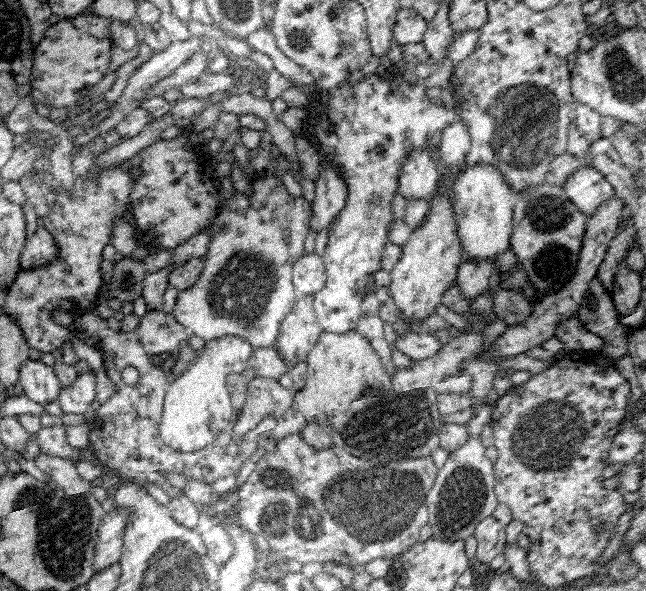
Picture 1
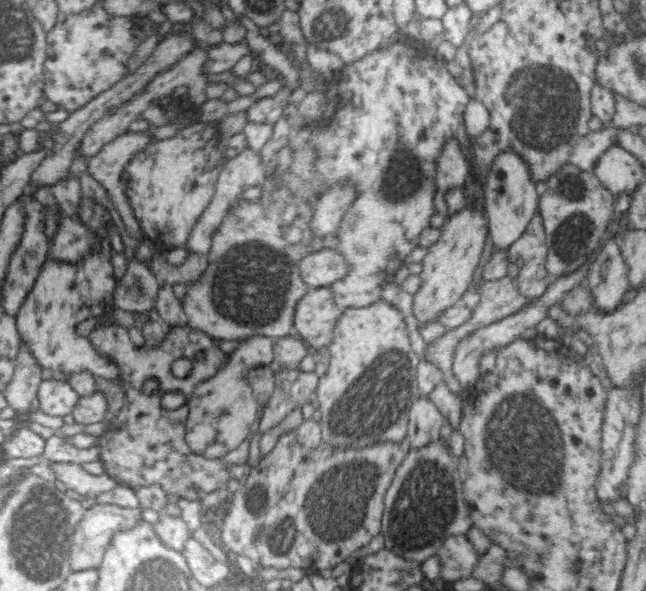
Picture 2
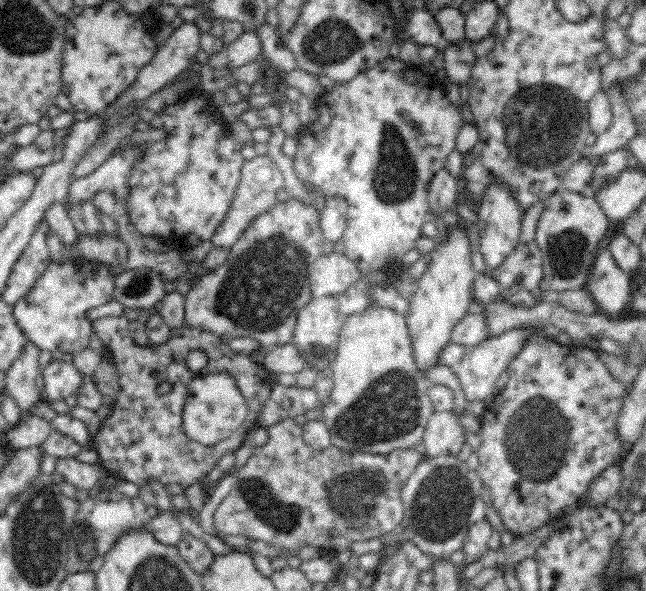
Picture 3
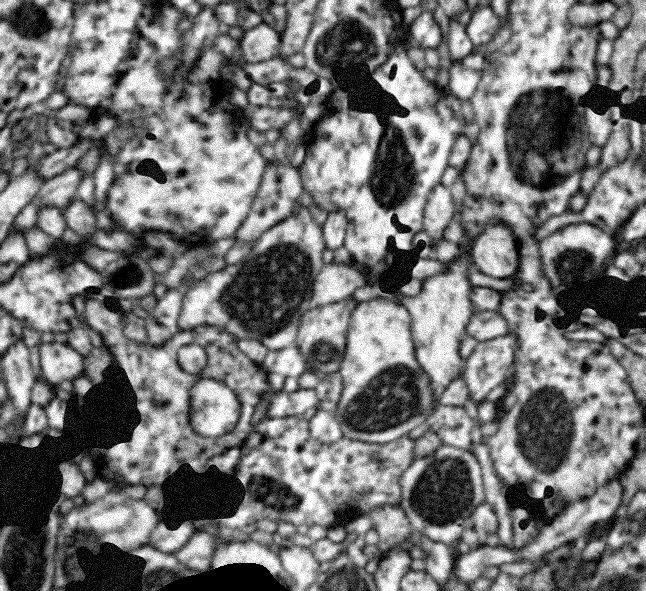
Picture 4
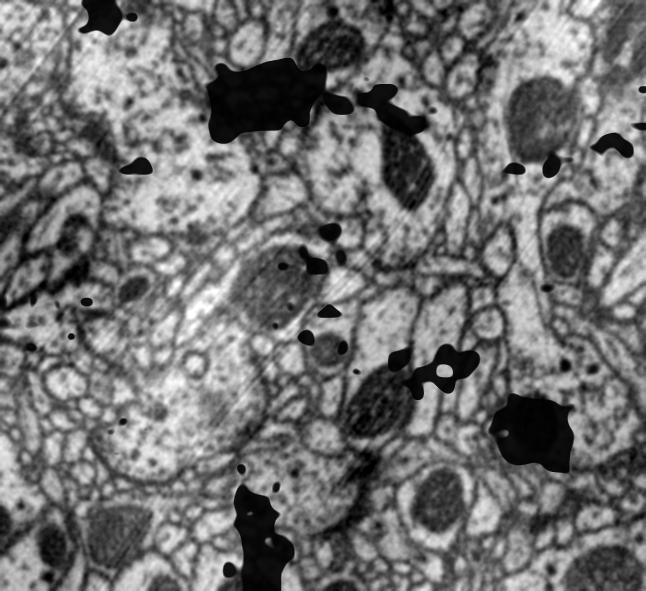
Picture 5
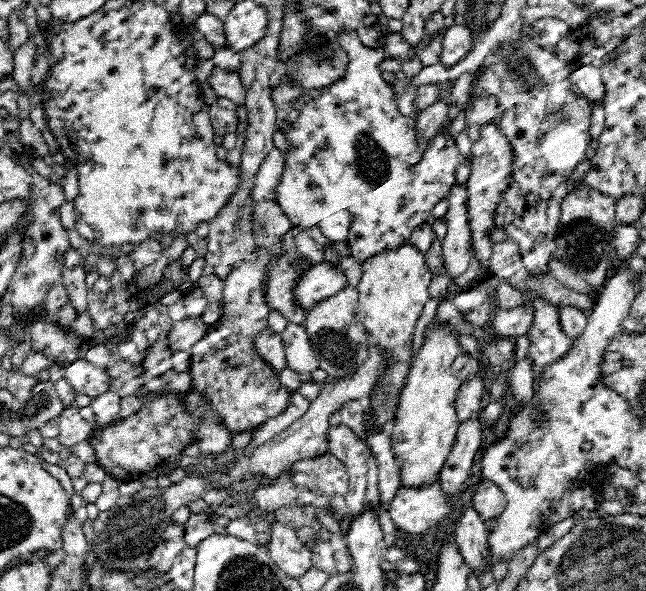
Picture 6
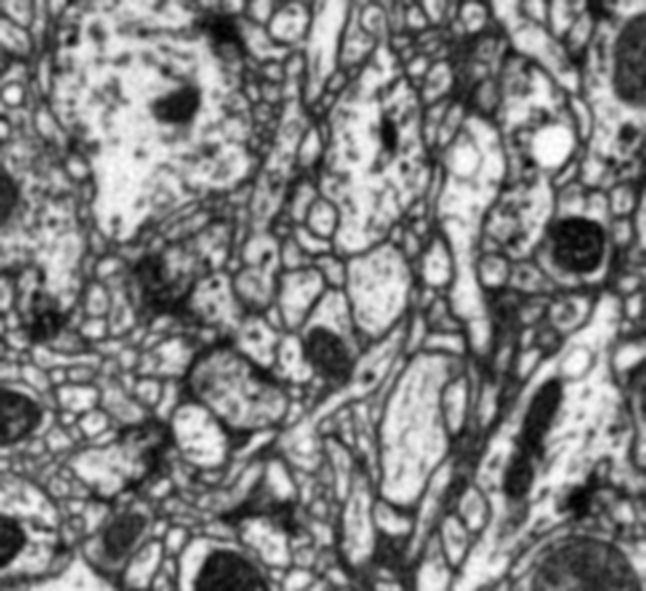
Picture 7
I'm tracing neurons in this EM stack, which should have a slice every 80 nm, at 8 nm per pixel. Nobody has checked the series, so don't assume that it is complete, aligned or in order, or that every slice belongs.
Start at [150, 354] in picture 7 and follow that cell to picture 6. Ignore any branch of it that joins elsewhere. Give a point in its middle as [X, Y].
[185, 333]

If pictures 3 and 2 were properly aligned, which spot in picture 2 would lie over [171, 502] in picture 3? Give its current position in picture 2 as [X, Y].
[176, 513]

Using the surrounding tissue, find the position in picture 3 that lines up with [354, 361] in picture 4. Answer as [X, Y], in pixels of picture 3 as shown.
[348, 362]

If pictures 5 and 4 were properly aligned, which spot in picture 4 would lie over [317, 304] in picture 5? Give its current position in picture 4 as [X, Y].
[308, 308]

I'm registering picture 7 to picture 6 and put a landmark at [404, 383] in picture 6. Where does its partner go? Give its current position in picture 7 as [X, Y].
[391, 386]

